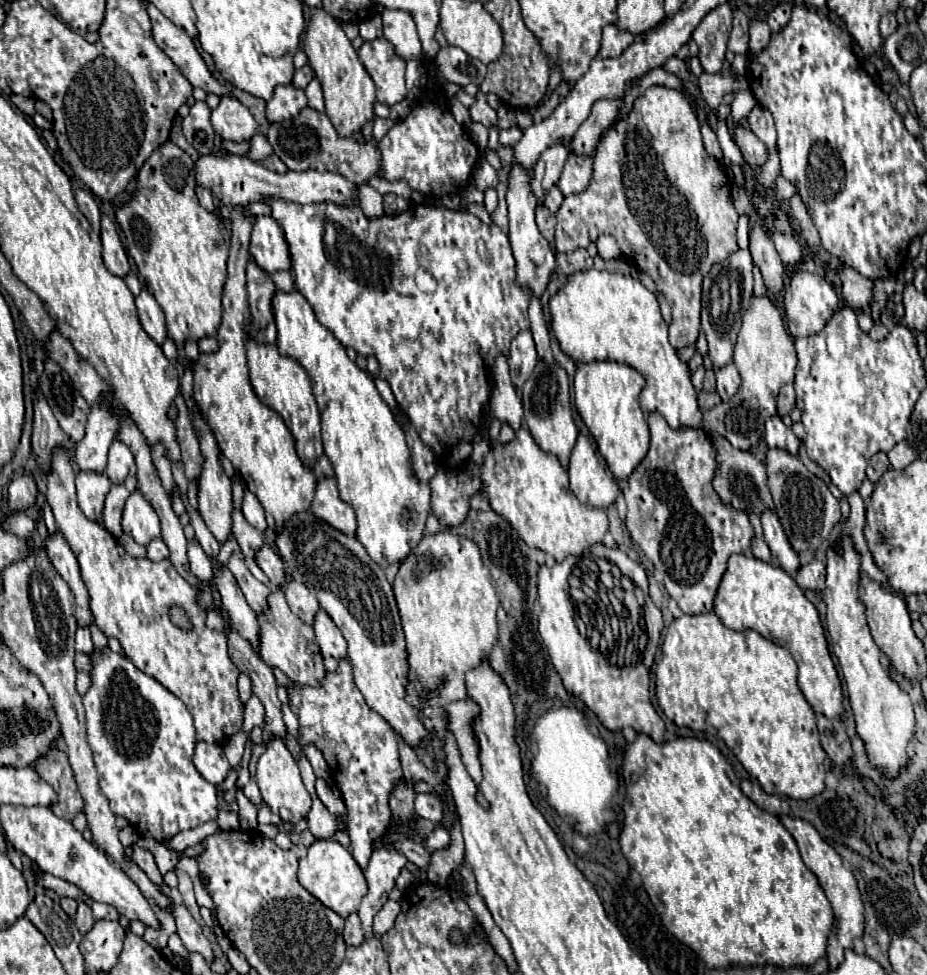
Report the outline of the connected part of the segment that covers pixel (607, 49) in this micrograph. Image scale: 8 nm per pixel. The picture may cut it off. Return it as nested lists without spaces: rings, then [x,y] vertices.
[[[609,24],[603,28],[599,56],[601,58],[617,58],[623,54],[623,50],[627,46],[633,44],[633,40],[635,40],[635,36],[629,36],[629,32],[617,32],[617,28],[613,28],[613,24]]]

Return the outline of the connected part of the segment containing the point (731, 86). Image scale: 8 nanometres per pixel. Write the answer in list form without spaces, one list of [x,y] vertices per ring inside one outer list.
[[[725,64],[721,76],[709,76],[709,74],[701,74],[697,76],[697,86],[701,90],[701,96],[705,100],[705,104],[717,112],[717,106],[721,104],[721,98],[729,92],[736,92],[737,90],[749,90],[749,84],[745,78],[741,80],[729,80],[729,64]]]

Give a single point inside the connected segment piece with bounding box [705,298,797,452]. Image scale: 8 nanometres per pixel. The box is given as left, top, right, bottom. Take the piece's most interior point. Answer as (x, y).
(764, 355)

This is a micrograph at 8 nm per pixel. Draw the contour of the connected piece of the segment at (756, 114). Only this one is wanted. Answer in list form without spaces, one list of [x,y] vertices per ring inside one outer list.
[[[755,106],[749,114],[749,126],[753,134],[767,146],[767,152],[771,154],[775,150],[775,126],[773,126],[773,118],[769,110]]]

